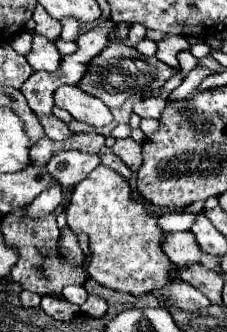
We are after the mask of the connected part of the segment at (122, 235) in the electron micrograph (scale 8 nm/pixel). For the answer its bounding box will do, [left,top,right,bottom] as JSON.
[66,166,174,296]

